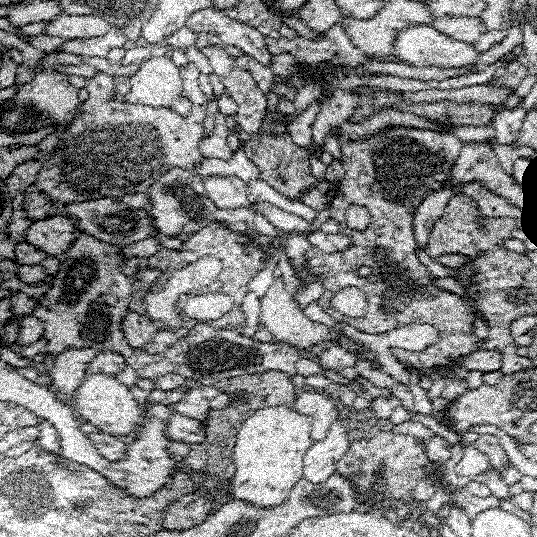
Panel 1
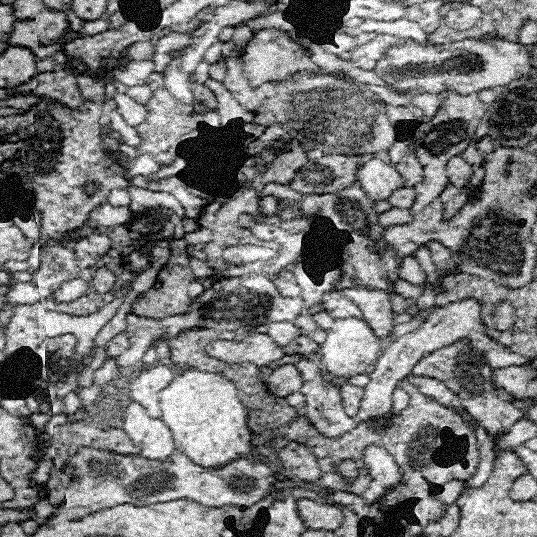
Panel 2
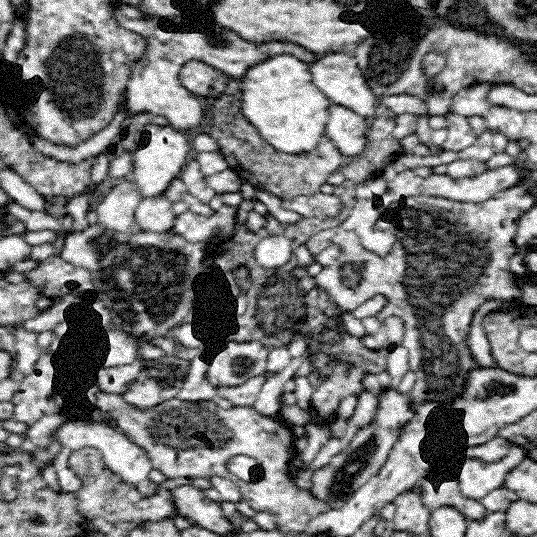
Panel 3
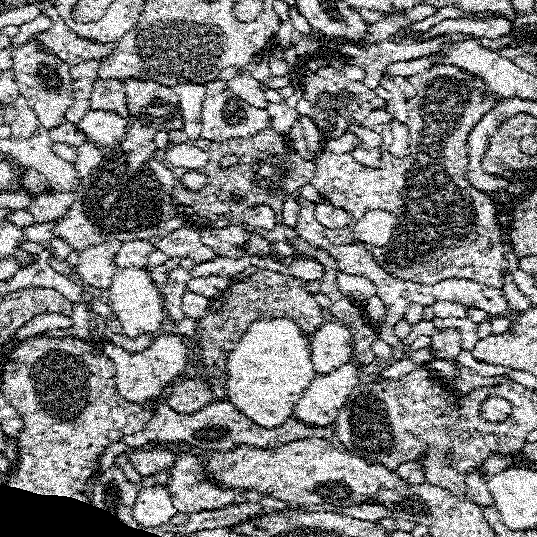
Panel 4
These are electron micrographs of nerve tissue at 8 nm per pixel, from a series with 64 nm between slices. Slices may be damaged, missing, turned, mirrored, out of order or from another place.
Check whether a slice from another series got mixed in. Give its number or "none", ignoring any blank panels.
none

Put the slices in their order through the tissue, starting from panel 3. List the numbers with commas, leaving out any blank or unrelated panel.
3, 4, 1, 2

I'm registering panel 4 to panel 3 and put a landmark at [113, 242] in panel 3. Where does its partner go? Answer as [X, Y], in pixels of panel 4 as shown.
[90, 237]

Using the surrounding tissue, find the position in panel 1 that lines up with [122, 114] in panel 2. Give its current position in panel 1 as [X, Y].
[312, 137]

